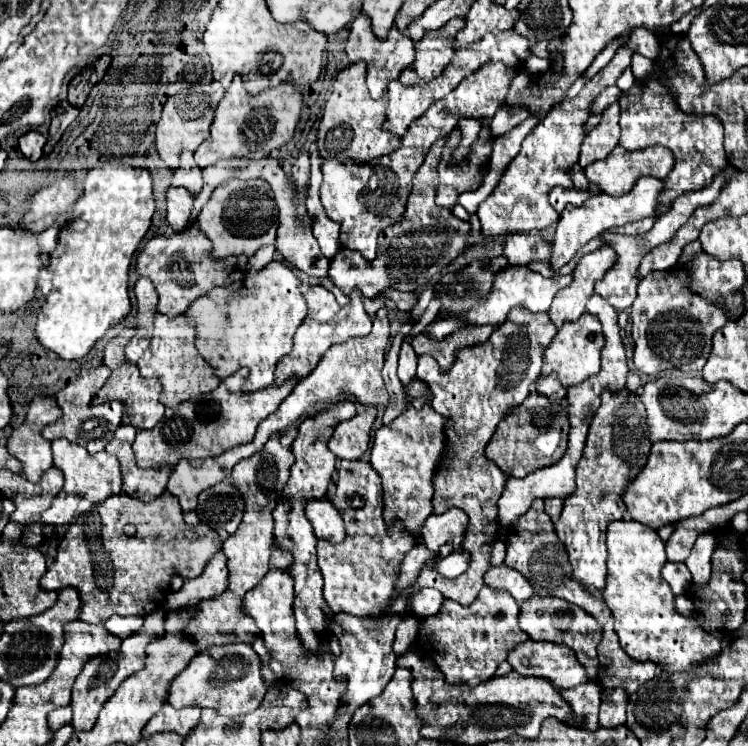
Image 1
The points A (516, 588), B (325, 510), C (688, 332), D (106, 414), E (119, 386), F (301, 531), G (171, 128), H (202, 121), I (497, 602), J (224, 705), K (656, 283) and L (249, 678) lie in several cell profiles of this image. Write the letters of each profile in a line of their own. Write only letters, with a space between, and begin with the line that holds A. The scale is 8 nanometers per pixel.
A
B
C K
D
E
F
G H
I
J L

